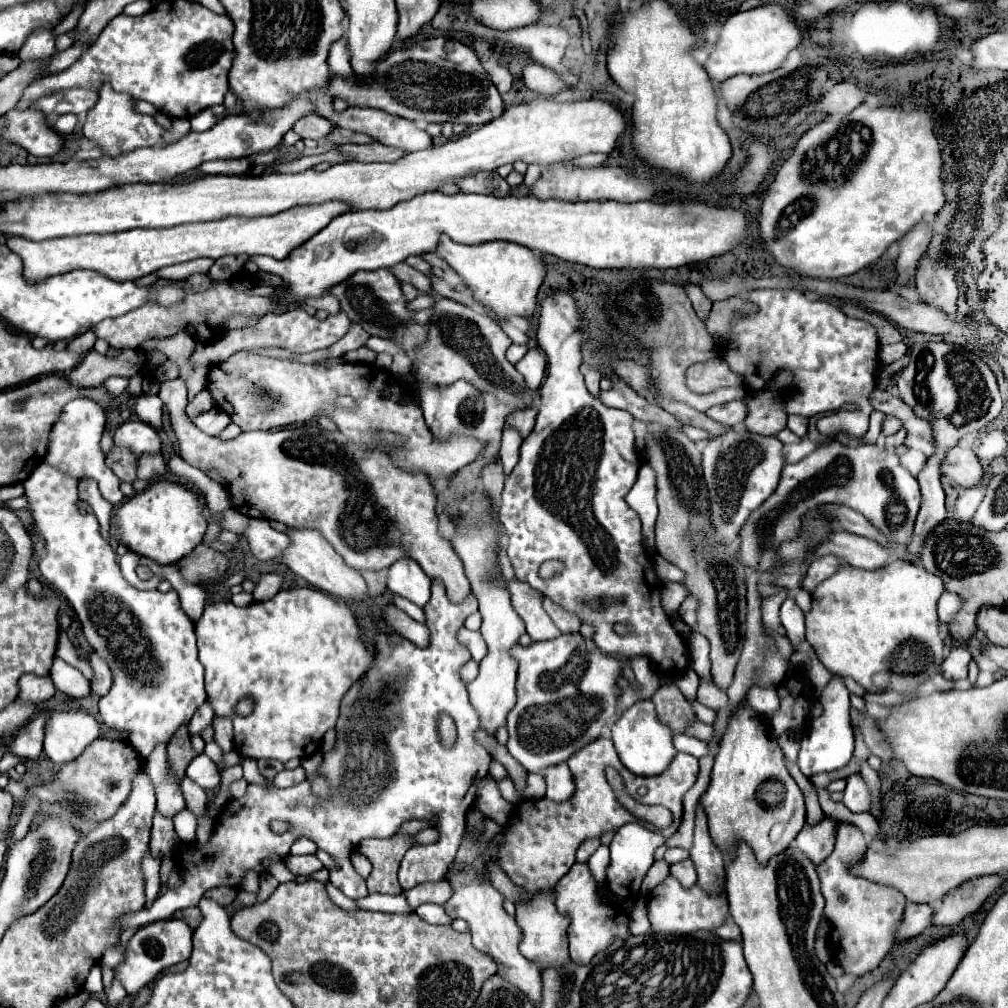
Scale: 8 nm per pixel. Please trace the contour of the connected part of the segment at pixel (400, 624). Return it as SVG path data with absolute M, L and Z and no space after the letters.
M386 606L384 618L394 626L394 630L400 630L400 634L414 642L416 646L428 646L430 640L428 640L428 628L425 624L416 622L410 616L406 616L396 606Z

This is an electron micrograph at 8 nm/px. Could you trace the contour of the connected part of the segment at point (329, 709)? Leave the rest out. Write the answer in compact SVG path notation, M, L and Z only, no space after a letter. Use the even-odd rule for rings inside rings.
M290 588L290 590L280 590L274 598L266 600L266 602L252 602L250 606L238 608L232 602L214 602L210 606L204 608L202 618L196 622L196 638L198 638L198 660L204 666L204 680L206 680L206 692L208 698L212 702L214 714L216 716L226 716L232 718L234 722L234 748L240 756L246 758L272 758L272 760L280 760L280 762L288 762L292 758L308 758L314 752L318 752L322 736L332 730L336 726L336 720L340 716L340 702L344 698L344 694L352 688L354 682L358 682L374 664L376 654L374 650L362 640L360 634L360 626L356 622L356 616L352 614L352 610L344 604L344 602L336 602L334 598L330 598L328 594L314 590L314 588ZM242 696L252 696L256 700L254 712L246 718L236 716L234 714L234 704L242 698Z

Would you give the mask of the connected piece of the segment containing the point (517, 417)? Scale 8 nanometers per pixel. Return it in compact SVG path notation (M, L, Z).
M528 406L524 410L516 410L506 418L506 422L516 426L520 430L522 438L526 438L532 432L532 426L534 426L534 420L536 420L536 410L538 410L536 406Z

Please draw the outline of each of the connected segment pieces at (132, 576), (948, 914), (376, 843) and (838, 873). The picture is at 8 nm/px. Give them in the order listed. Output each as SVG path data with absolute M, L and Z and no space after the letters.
M126 552L122 558L120 558L120 568L122 568L122 574L124 574L124 578L128 580L128 584L132 584L134 588L138 588L138 590L156 590L156 586L158 586L158 582L161 582L163 578L161 576L155 575L154 578L150 578L150 580L140 580L138 576L136 576L136 566L138 566L138 556L134 554L134 552Z
M978 876L958 888L950 890L938 902L932 902L932 924L934 926L954 926L962 922L968 914L976 912L982 902L1000 888L1000 876Z
M402 832L386 840L364 840L359 844L358 850L366 851L366 856L372 864L372 872L366 878L370 894L378 892L378 894L396 896L402 892L396 874L398 874L402 856L412 846L414 846L414 838Z
M840 822L834 852L818 866L822 894L826 900L824 914L832 924L830 954L838 964L842 964L844 972L854 976L862 976L874 970L892 948L900 912L906 904L904 894L898 890L868 882L864 878L852 878L852 874L848 874L848 862L852 862L852 858L860 858L860 854L864 854L864 846L866 840L862 830L850 822Z

